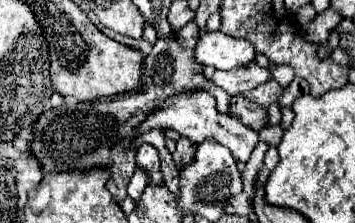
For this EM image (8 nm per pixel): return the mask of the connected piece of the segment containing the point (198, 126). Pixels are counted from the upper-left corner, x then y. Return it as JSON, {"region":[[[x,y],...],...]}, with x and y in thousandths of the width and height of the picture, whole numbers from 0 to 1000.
{"region":[[[558,395],[490,422],[473,448],[462,448],[456,475],[445,475],[439,493],[423,493],[411,511],[411,538],[383,565],[377,610],[400,610],[406,592],[417,592],[428,574],[490,583],[507,601],[507,619],[530,619],[541,637],[569,637],[580,610],[603,610],[620,646],[631,646],[654,682],[659,717],[682,726],[682,735],[699,726],[704,682],[715,673],[715,655],[727,637],[727,601],[710,574],[693,574],[682,547],[614,502],[608,439],[597,422],[586,422],[580,404],[558,404]]]}

